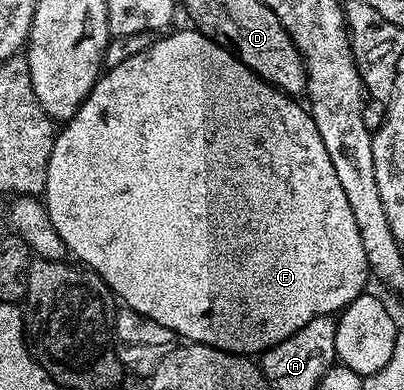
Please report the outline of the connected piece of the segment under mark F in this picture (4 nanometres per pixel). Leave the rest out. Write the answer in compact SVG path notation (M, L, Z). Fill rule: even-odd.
M187 27L187 29L180 30L179 33L174 32L167 32L165 35L151 40L150 46L144 51L140 51L140 55L132 55L132 59L124 59L124 63L116 63L109 66L99 76L98 82L87 95L86 102L78 108L73 119L65 122L57 130L54 146L52 147L52 155L48 159L48 179L46 180L46 192L44 194L46 213L50 217L52 227L58 232L62 242L66 244L67 250L71 254L75 253L79 257L75 258L91 273L96 273L98 278L109 287L111 294L119 302L122 300L125 308L136 311L140 315L160 323L160 327L168 327L175 335L185 339L187 342L216 347L217 349L222 349L225 353L261 355L276 343L288 339L288 335L296 335L296 331L300 331L300 327L304 327L304 323L312 323L312 319L317 317L328 317L337 314L358 296L367 292L366 281L369 282L371 276L368 259L364 255L364 243L360 243L360 227L356 227L356 218L352 216L352 207L348 203L348 198L344 195L344 191L340 188L340 179L336 176L336 171L332 167L332 159L328 159L328 150L324 147L324 139L320 139L320 131L316 131L316 123L312 119L309 108L305 104L297 105L294 102L297 100L293 96L287 95L282 90L275 89L274 86L266 81L260 80L247 65L240 63L240 59L233 57L227 49L220 47L212 39L208 39L204 34L198 32L197 29Z

